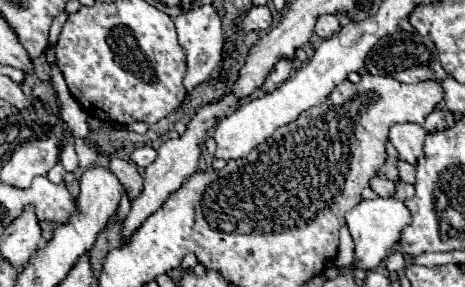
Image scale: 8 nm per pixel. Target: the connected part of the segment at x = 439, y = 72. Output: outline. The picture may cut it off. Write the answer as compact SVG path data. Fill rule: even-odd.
M397 32L393 36L385 36L379 46L375 46L369 56L365 70L373 76L389 76L399 82L421 82L421 80L445 80L445 70L439 64L437 48L429 38L419 36L417 32Z

